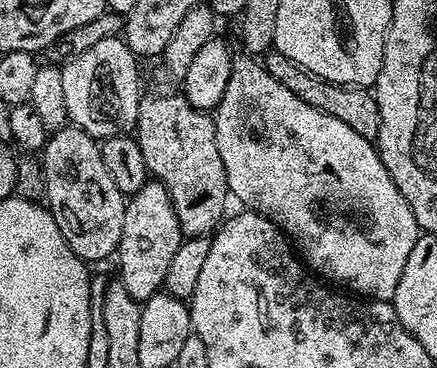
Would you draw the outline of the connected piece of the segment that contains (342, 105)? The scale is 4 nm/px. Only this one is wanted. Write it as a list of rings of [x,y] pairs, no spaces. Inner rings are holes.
[[[275,50],[269,51],[263,57],[262,63],[264,69],[275,80],[282,82],[282,86],[286,86],[286,90],[298,94],[298,98],[302,98],[302,102],[314,106],[314,110],[322,110],[322,114],[330,114],[334,118],[342,118],[342,122],[346,122],[350,126],[350,130],[362,134],[362,138],[373,142],[378,138],[378,126],[382,126],[382,114],[378,110],[375,95],[369,89],[353,88],[347,84],[335,84],[318,78],[307,72],[302,66],[290,62],[290,58],[286,58],[286,54]]]

